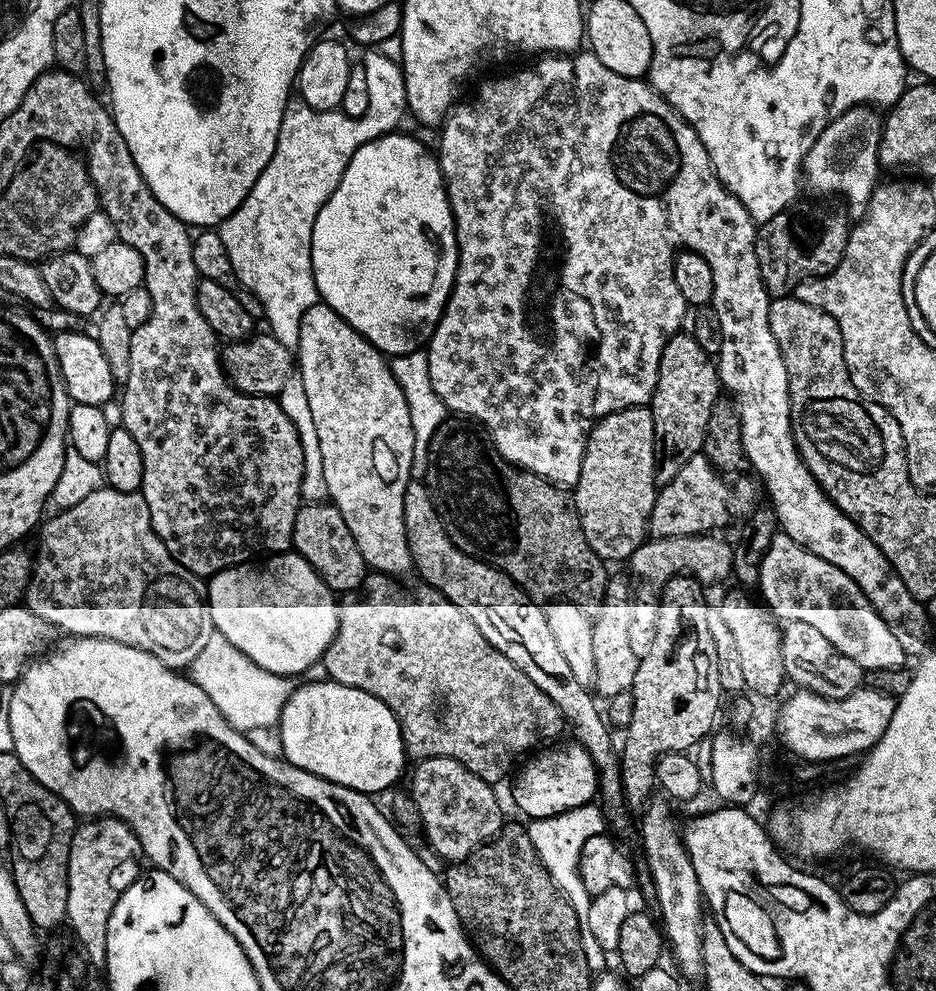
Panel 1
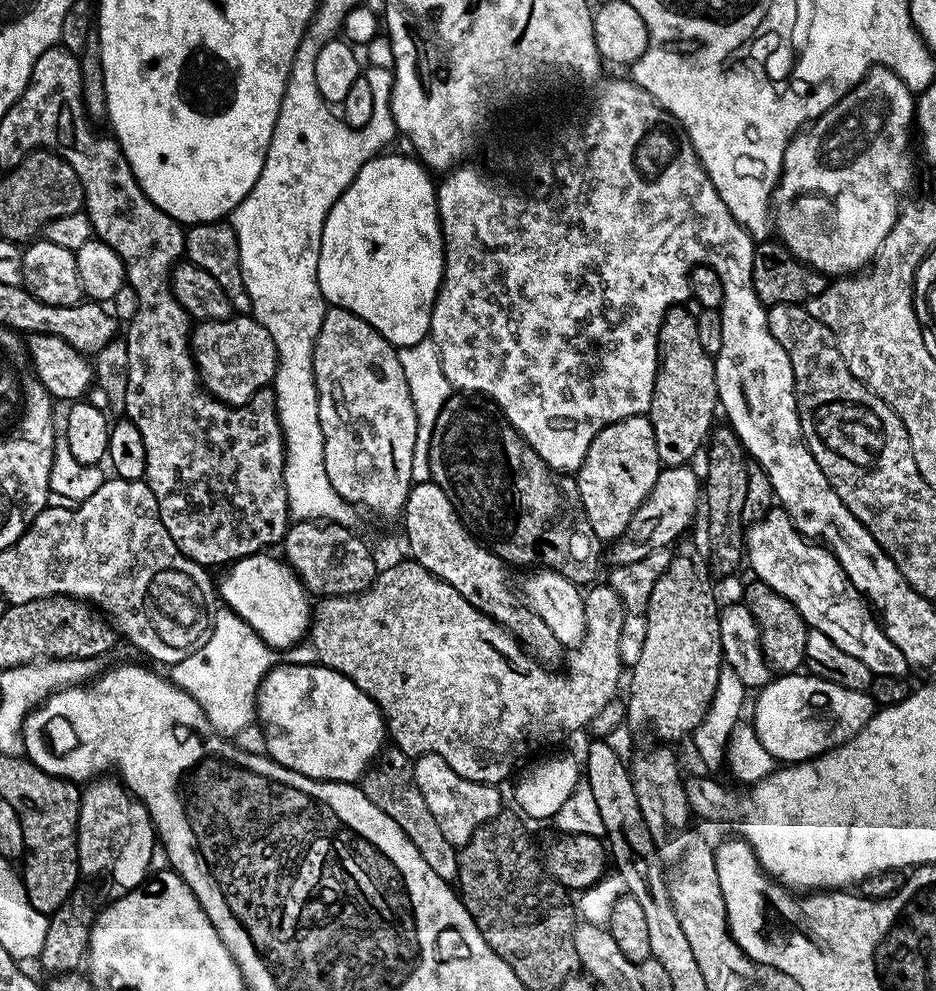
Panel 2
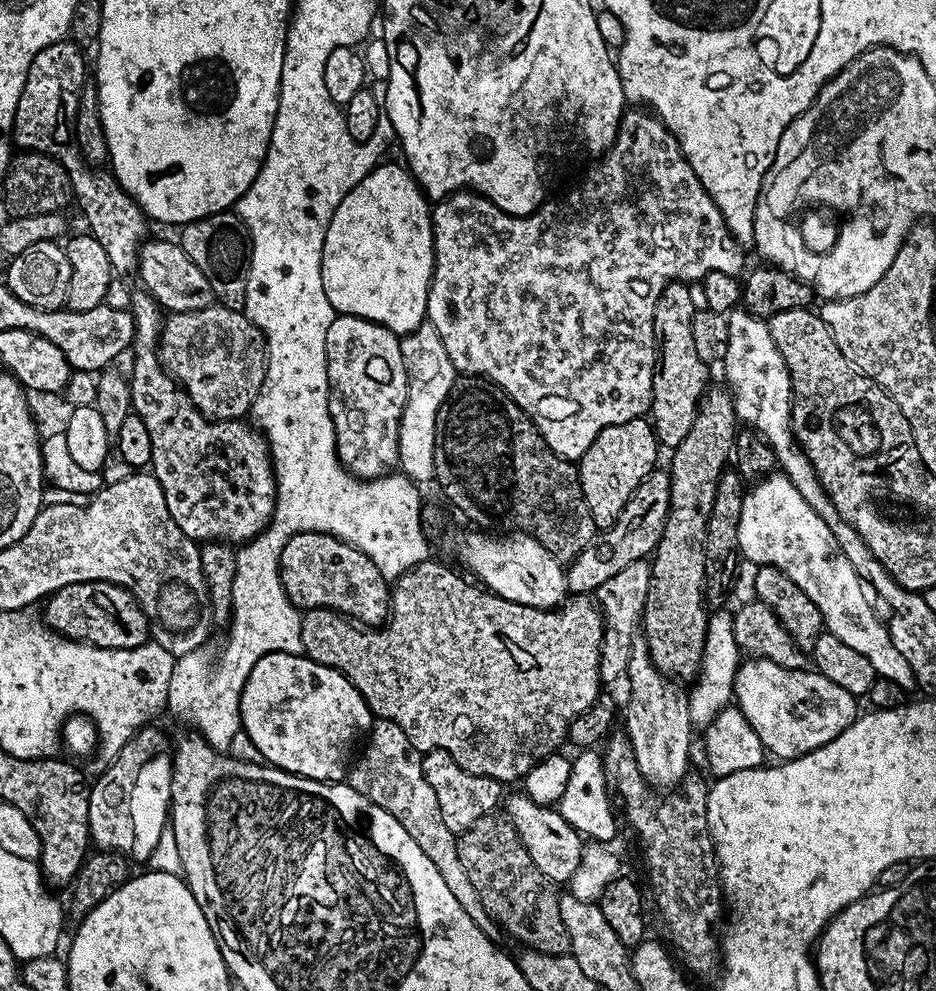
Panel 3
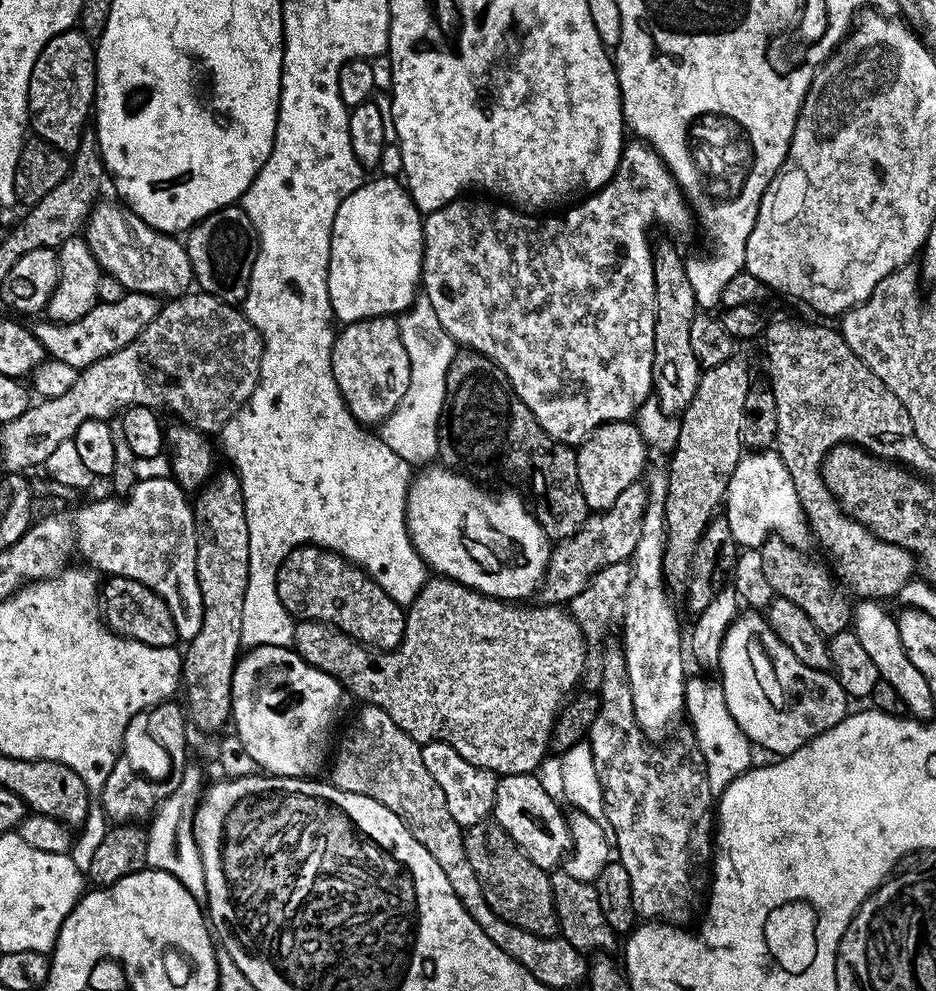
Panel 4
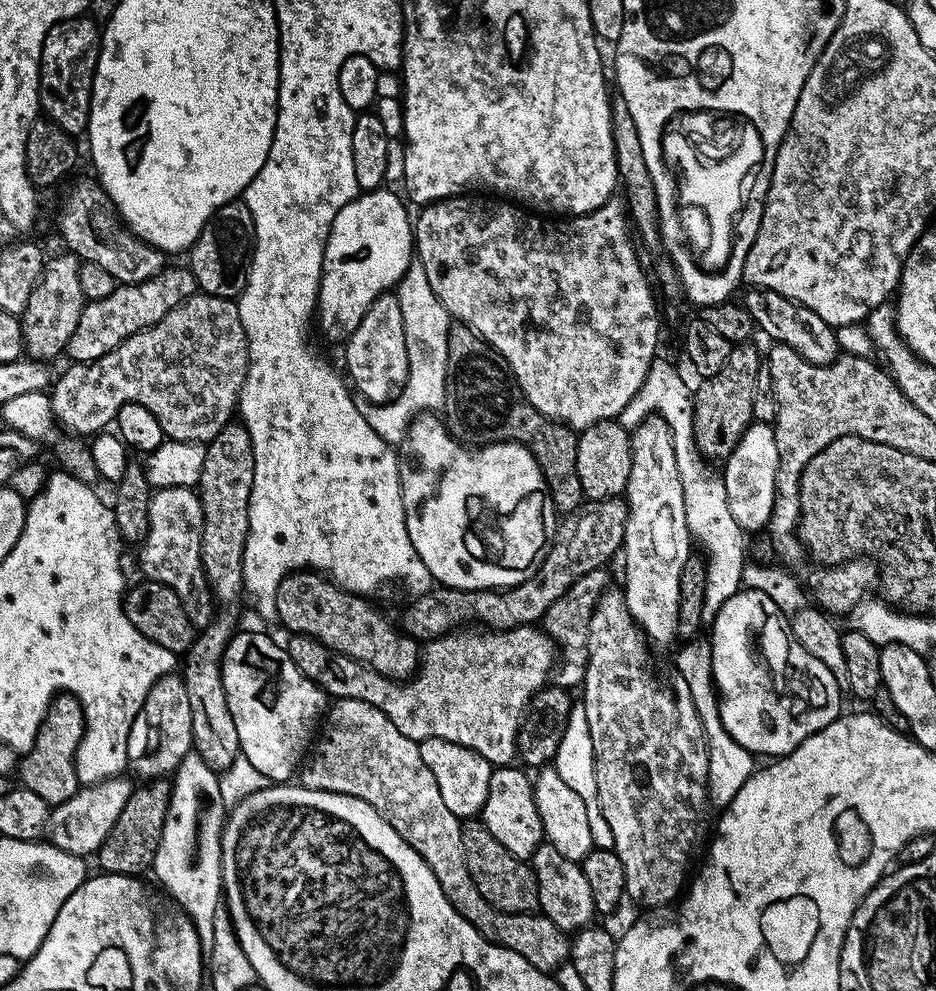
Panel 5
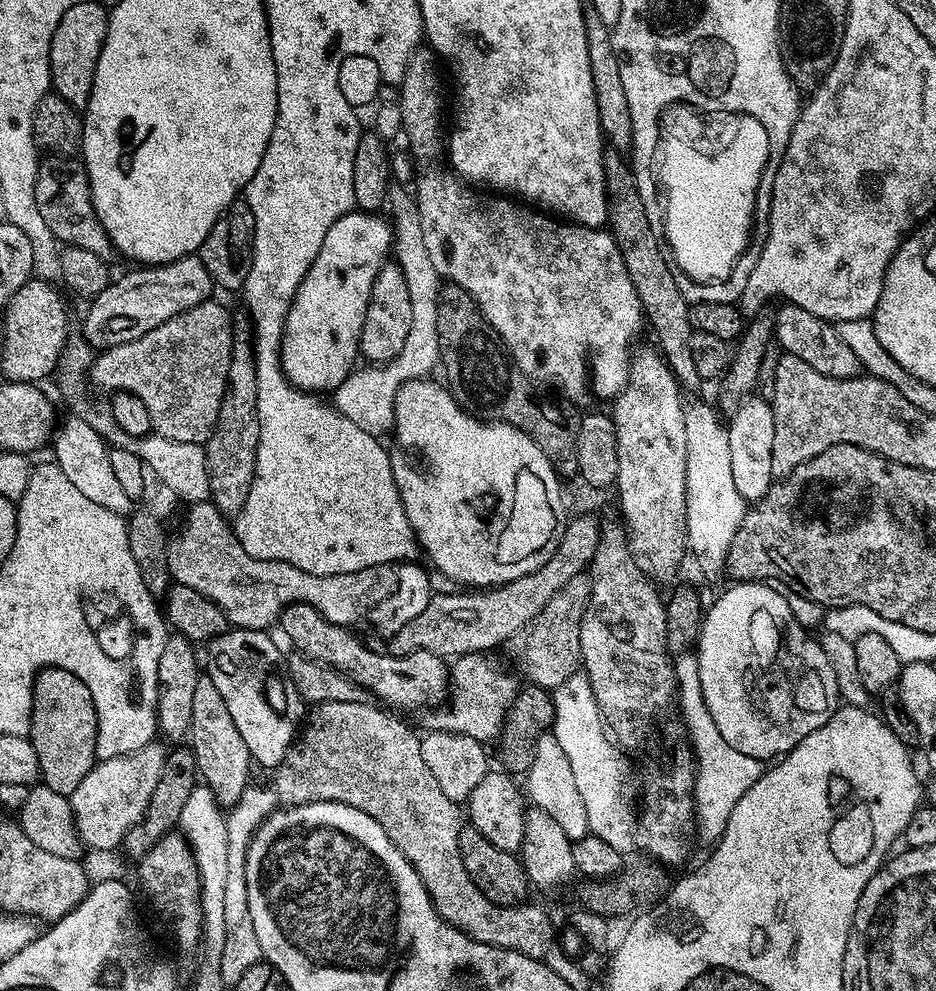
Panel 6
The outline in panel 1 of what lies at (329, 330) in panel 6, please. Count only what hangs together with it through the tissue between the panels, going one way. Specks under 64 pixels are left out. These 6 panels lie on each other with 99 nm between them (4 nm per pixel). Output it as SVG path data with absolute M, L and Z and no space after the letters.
M395 130L354 150L342 182L318 210L312 231L317 297L388 358L418 352L427 345L442 318L458 270L456 227L437 153L401 132Z

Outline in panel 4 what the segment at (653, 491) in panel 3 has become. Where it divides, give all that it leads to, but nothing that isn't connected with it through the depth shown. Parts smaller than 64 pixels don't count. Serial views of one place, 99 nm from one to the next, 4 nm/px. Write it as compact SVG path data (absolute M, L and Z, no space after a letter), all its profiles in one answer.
M637 482L626 486L626 490L618 494L614 506L605 512L592 512L571 538L559 541L548 554L548 565L538 589L539 603L567 605L578 594L582 594L582 590L586 590L589 582L603 568L623 560L631 561L638 546L638 538L642 538L642 518L646 514L647 505L647 483Z

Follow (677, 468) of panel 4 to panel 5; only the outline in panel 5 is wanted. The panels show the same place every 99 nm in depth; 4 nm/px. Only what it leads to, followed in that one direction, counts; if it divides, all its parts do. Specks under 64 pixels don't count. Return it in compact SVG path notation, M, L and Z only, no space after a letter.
M755 343L733 344L730 350L730 358L726 358L726 366L718 370L718 374L701 379L700 389L695 389L692 398L692 443L696 444L701 453L709 461L723 462L728 455L738 446L742 434L753 423L752 407L754 406L755 379L762 363L762 352L755 348Z

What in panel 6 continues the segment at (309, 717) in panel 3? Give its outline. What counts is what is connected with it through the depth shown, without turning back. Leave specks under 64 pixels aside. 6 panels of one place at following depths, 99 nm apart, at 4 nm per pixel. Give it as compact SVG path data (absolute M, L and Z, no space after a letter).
M237 627L228 631L232 632L221 631L207 641L206 674L214 682L214 686L218 686L226 702L226 710L230 710L230 718L234 718L234 726L238 726L238 734L242 734L242 742L246 742L253 761L259 767L261 764L268 770L274 770L283 762L284 755L288 753L289 748L297 739L298 729L301 727L302 717L306 712L306 702L301 698L294 678L288 672L285 653L283 651L280 653L276 649L276 644L268 637L267 631Z

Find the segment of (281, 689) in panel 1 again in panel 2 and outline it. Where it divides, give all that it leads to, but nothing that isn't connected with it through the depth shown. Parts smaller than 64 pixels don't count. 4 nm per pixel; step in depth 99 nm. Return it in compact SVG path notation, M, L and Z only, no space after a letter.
M222 606L213 613L208 640L194 653L171 665L168 677L172 684L202 706L211 725L221 735L234 738L239 730L255 721L258 714L256 694L264 676L277 663L276 656L277 653L246 621Z

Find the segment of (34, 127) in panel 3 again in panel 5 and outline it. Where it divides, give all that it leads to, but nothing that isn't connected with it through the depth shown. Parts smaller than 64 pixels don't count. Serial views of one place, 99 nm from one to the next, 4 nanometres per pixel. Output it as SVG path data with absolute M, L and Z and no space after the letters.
M91 15L59 20L48 31L40 55L40 107L43 115L73 138L88 131L88 107L92 105L92 83L100 57L102 32Z

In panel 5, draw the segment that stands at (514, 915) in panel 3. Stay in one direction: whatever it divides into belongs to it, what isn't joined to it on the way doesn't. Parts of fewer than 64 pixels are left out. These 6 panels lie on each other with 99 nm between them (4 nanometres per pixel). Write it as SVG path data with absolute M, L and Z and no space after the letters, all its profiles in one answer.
M468 818L461 823L462 854L466 854L466 870L478 886L478 894L486 898L499 912L536 912L539 909L538 881L531 863L519 860L490 830L486 830L484 821L479 818Z

